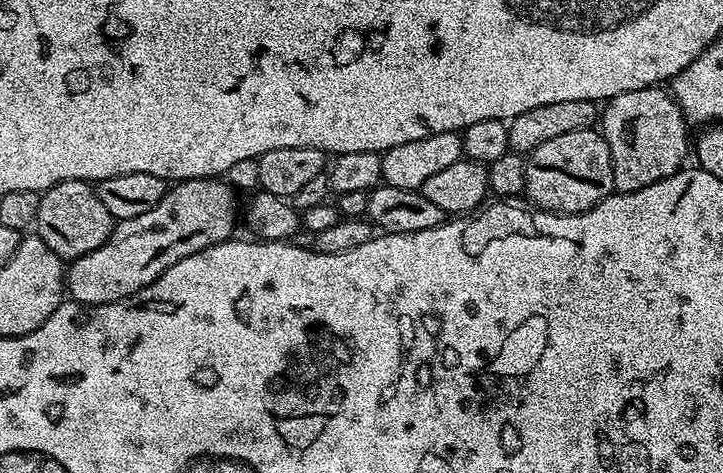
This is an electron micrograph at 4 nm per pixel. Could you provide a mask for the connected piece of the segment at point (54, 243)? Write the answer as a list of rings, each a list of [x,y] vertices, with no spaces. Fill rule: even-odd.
[[[67,180],[44,189],[38,202],[34,232],[61,260],[71,262],[82,258],[82,254],[90,254],[90,250],[98,250],[98,246],[110,238],[113,227],[110,210],[106,210],[102,198],[98,198],[95,187],[86,180]]]

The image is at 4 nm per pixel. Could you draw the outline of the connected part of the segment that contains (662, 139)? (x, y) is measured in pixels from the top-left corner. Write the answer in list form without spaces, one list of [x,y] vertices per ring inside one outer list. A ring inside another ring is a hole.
[[[667,87],[643,88],[630,90],[626,94],[618,94],[607,101],[602,108],[602,135],[610,146],[610,158],[614,170],[614,189],[616,192],[633,192],[642,190],[654,182],[662,182],[662,178],[670,178],[685,167],[690,156],[690,136],[688,140],[689,121],[684,119],[684,111],[676,104],[671,91]]]

